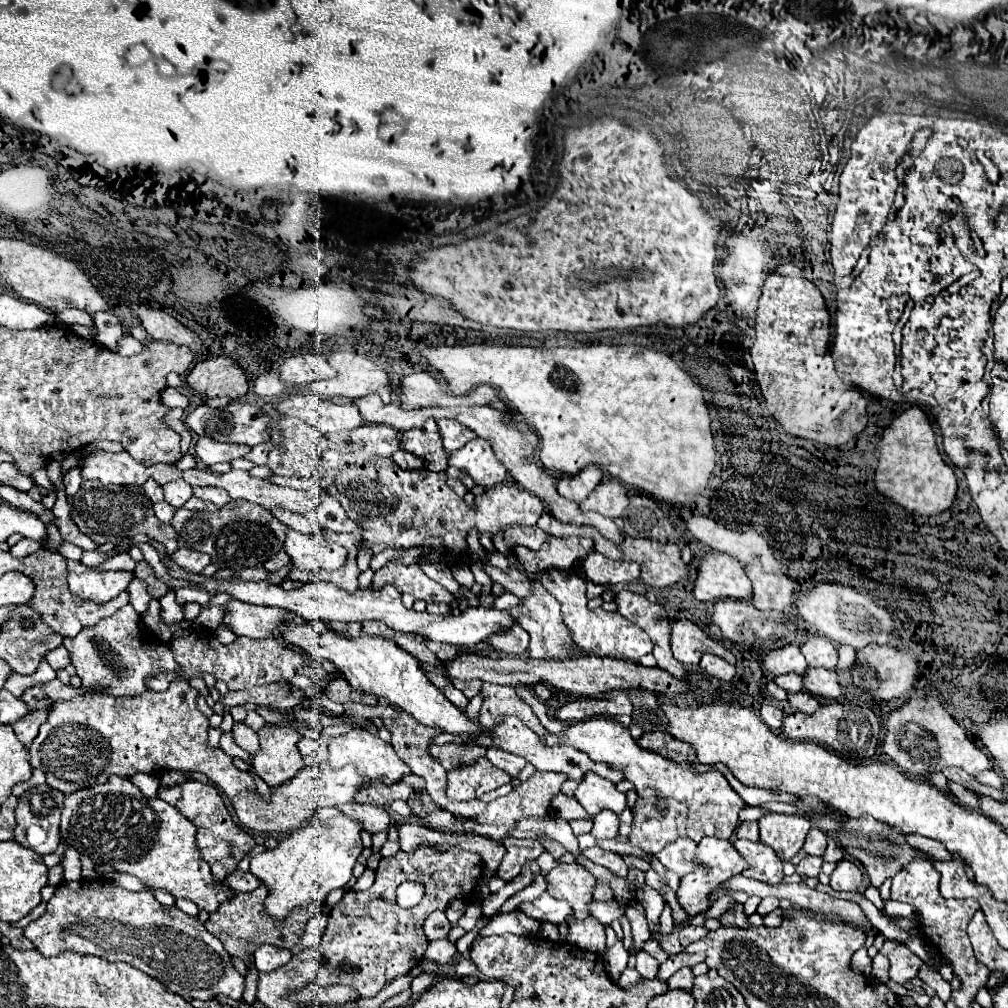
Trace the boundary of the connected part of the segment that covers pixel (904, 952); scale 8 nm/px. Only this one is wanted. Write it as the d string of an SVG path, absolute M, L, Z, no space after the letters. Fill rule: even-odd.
M885 940L885 956L891 962L889 966L891 980L899 984L907 984L911 978L915 978L919 972L919 966L923 964L923 960L917 958L907 946L893 940Z

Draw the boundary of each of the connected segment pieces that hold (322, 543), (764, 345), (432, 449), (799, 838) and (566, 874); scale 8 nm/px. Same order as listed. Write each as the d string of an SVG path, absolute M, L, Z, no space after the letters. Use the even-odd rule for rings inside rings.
M295 530L287 532L285 552L291 556L293 566L309 572L337 570L347 558L347 550L335 542L327 542L323 536L307 536Z
M779 264L763 284L751 356L767 410L785 432L835 448L849 442L849 434L855 438L867 426L867 414L849 410L853 418L837 418L833 398L839 394L825 394L825 378L837 374L829 356L829 320L825 300L815 284L795 264ZM829 430L833 430L833 438L829 438Z
M427 420L425 428L411 428L401 436L401 448L423 458L425 470L443 472L449 468L447 450L443 448L441 434L435 420Z
M769 812L759 818L761 842L773 846L781 860L791 860L803 848L809 828L811 822L805 816Z
M559 864L547 876L547 892L557 898L565 900L573 908L573 918L581 920L587 918L587 904L593 902L591 890L595 886L595 878L579 864Z

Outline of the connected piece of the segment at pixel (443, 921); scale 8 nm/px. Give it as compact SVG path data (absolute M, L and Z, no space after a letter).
M437 910L437 912L429 914L423 928L425 928L425 934L427 934L429 940L441 940L441 938L447 938L447 934L451 930L451 924L449 924L447 916L441 910Z

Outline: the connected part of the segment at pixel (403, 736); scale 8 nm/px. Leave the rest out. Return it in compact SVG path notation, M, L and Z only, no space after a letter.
M397 708L399 716L397 718L383 718L383 724L385 728L391 732L391 746L395 748L397 756L407 762L407 766L411 768L411 772L415 776L421 776L427 784L425 784L425 790L427 794L447 812L451 814L459 814L459 816L465 816L465 818L471 818L471 816L477 816L483 808L485 808L485 802L481 800L467 800L467 802L453 802L449 798L445 798L445 768L433 760L433 756L429 754L429 744L435 736L439 736L443 730L439 726L425 726L421 722L417 722L413 716L409 716L405 710Z

